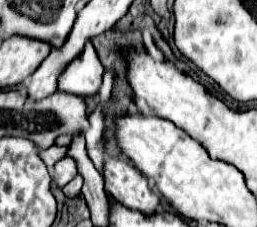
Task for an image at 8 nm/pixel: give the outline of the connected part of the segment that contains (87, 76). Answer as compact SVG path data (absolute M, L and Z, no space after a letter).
M91 43L85 45L85 51L69 63L59 79L59 89L65 93L81 95L81 97L95 97L101 87L105 67L99 61Z

